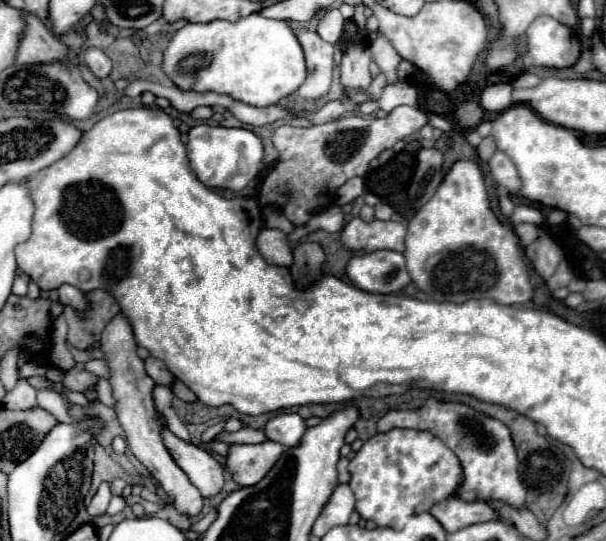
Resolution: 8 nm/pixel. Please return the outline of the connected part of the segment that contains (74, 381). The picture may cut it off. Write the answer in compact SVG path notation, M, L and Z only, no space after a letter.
M68 370L66 372L66 378L64 378L64 386L68 390L80 390L84 392L88 386L94 386L98 380L98 376L90 374L90 372L74 372L74 370Z

